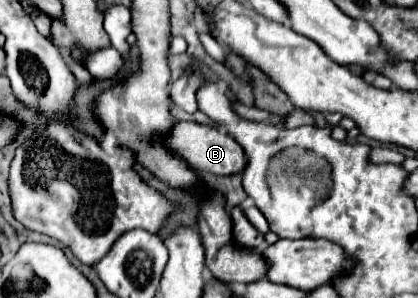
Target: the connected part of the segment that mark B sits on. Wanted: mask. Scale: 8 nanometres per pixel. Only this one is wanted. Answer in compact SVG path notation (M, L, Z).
M180 121L168 133L166 145L170 147L170 151L184 157L184 161L188 161L202 175L222 175L222 177L226 177L226 175L238 175L246 169L246 155L244 155L242 145L234 137L230 137L230 135L218 131L216 127L210 127L210 125Z

